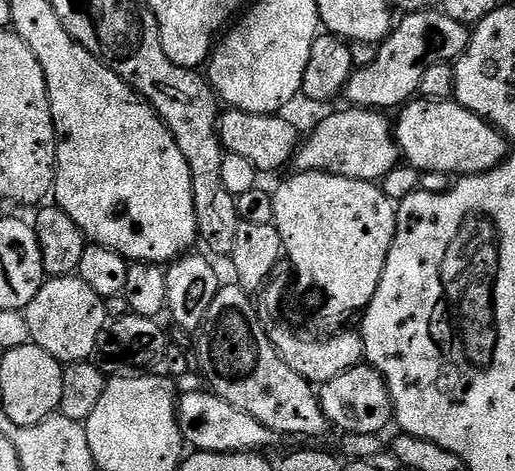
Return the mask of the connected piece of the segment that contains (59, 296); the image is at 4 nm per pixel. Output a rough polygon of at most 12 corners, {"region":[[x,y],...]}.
{"region":[[76,276],[46,280],[24,311],[32,345],[92,359],[105,299]]}

